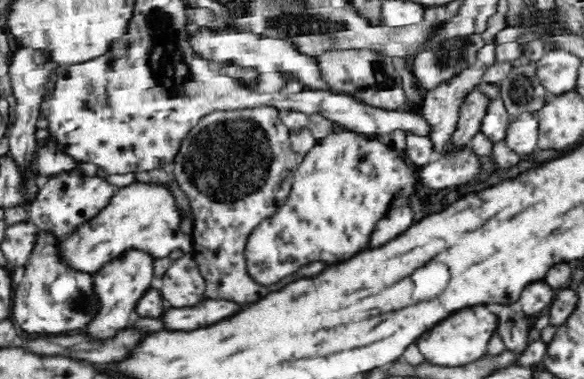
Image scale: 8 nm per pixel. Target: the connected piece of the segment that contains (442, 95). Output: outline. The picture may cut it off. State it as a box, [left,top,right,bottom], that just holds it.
[421,44,497,153]

